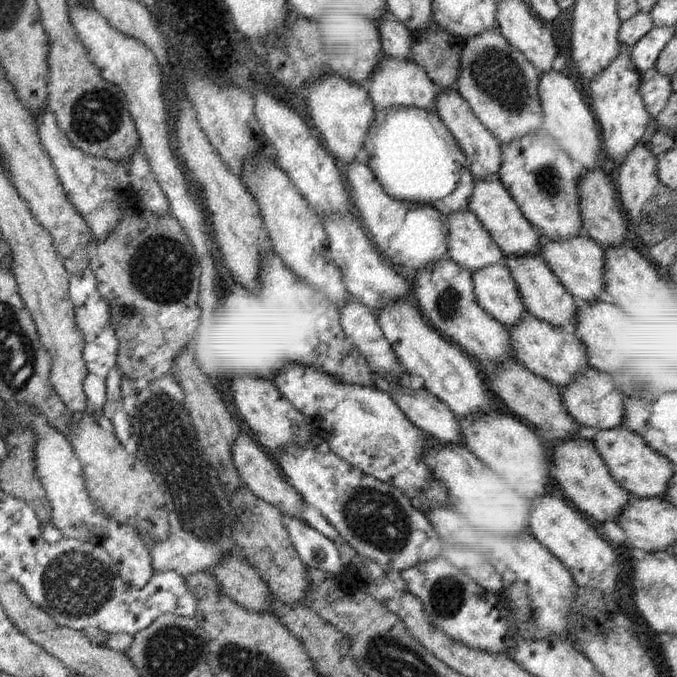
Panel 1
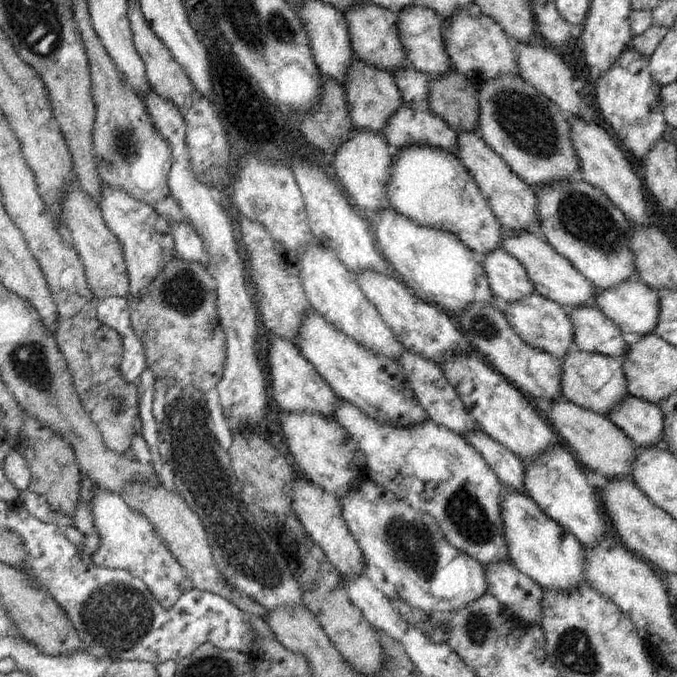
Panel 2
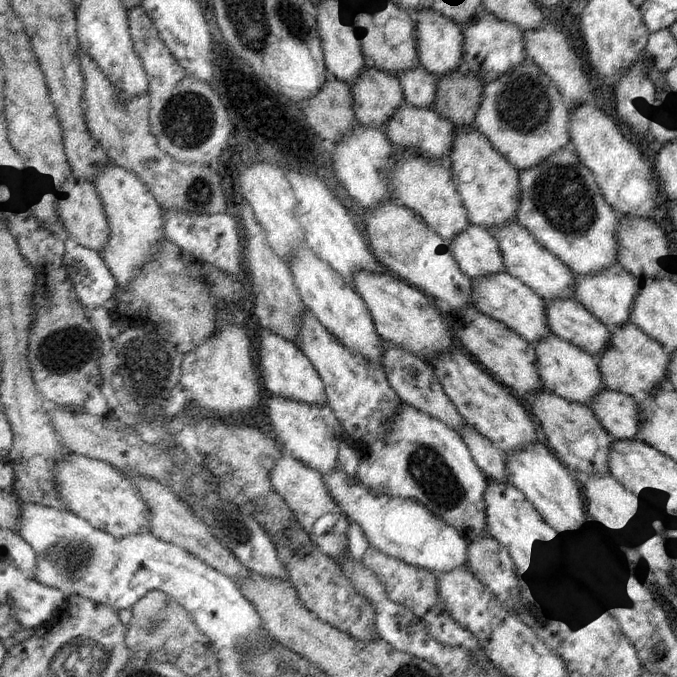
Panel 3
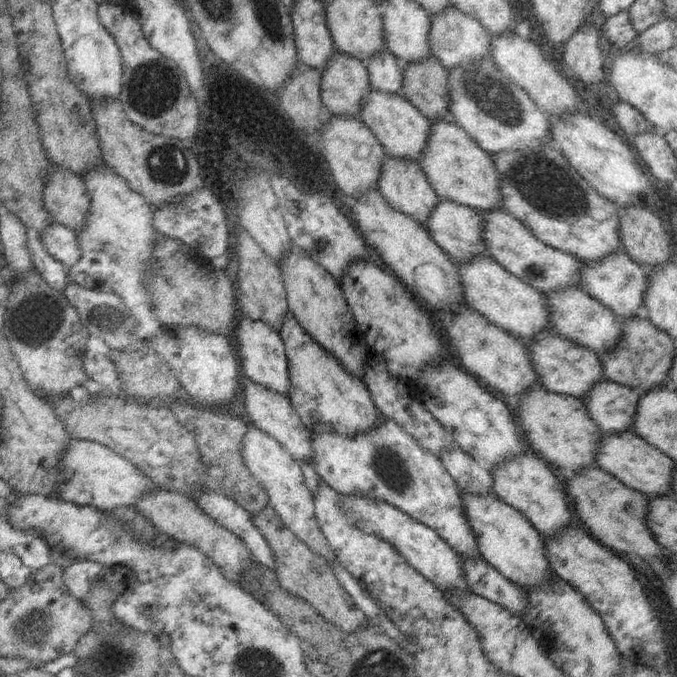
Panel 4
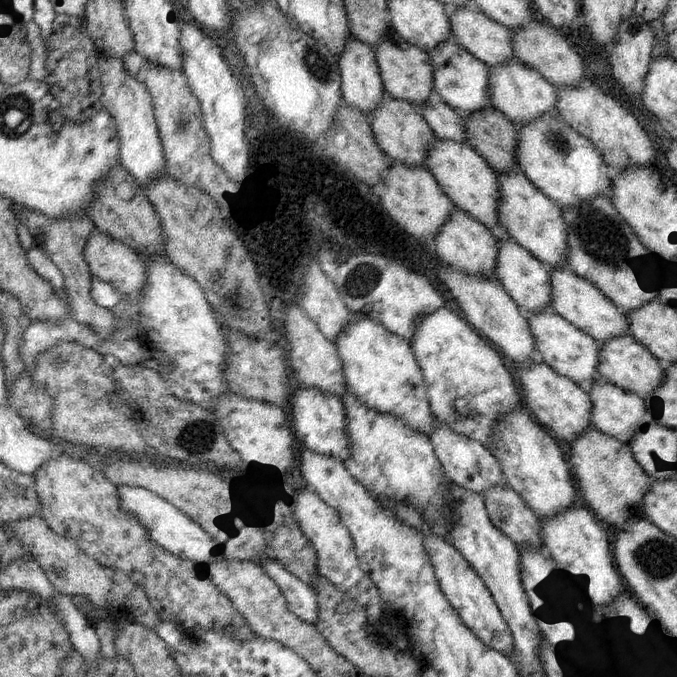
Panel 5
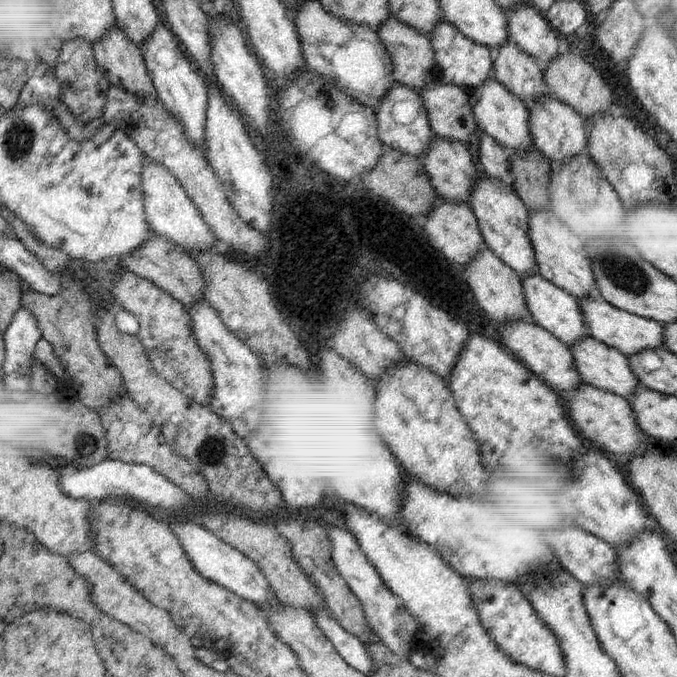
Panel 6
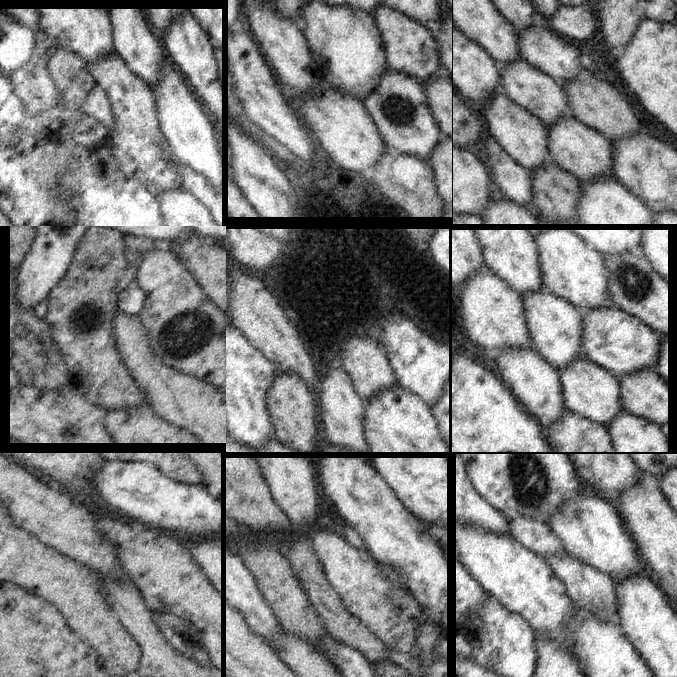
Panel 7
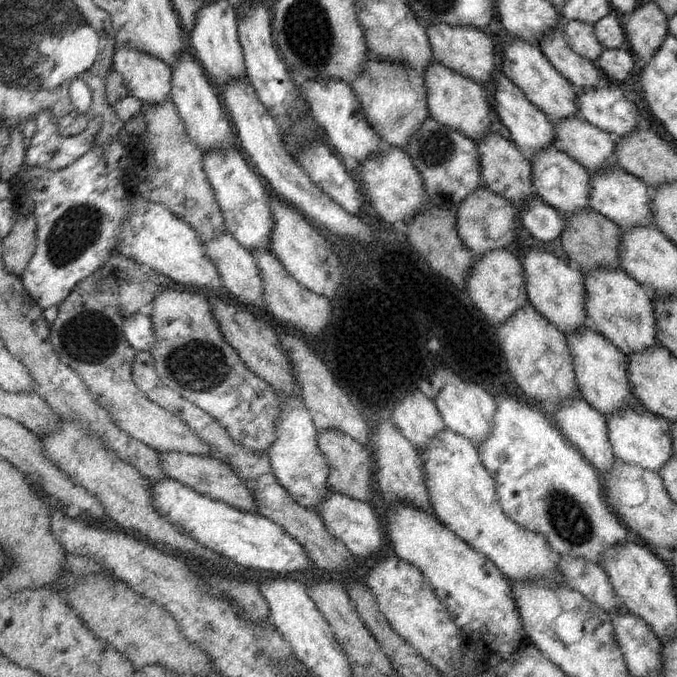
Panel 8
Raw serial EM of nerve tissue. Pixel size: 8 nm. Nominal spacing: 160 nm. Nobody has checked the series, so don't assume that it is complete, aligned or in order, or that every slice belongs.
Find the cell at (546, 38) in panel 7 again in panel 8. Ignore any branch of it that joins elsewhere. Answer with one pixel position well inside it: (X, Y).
(606, 108)

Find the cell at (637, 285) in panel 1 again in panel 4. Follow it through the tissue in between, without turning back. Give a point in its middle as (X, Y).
(672, 297)

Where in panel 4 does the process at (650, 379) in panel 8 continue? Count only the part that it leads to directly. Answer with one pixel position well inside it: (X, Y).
(540, 266)

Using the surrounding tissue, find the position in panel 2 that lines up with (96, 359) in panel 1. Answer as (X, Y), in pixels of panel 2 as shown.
(128, 385)

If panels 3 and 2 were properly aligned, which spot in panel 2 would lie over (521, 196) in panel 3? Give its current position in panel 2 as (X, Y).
(559, 234)

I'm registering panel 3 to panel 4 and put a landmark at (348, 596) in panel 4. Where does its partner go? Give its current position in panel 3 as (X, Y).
(378, 622)

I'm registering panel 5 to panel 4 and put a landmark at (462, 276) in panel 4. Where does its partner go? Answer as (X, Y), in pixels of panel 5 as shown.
(511, 303)

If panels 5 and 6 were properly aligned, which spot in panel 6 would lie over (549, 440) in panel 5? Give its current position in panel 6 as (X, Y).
(579, 436)

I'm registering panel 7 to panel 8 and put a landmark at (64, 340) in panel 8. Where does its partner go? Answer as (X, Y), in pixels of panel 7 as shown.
(60, 323)

